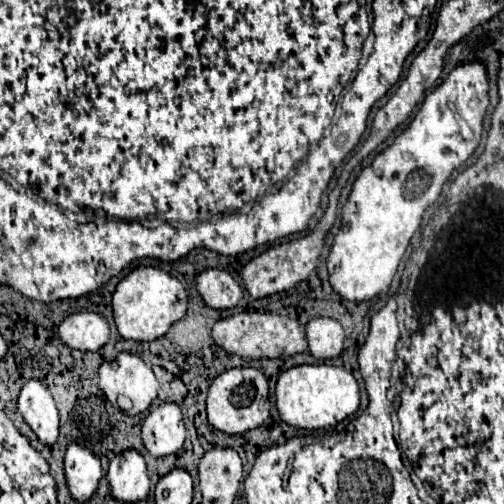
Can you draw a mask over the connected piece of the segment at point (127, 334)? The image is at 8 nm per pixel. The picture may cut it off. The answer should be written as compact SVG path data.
M138 266L118 282L112 294L114 324L122 338L150 342L162 338L168 332L168 328L186 314L186 302L188 302L186 288L174 276L160 268Z

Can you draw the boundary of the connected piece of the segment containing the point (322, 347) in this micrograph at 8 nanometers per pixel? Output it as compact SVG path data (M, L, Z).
M314 318L304 326L308 350L318 360L336 358L344 348L344 330L332 318Z

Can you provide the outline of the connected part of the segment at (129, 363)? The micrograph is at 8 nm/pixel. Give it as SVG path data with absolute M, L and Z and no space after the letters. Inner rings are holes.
M122 352L114 364L104 362L98 370L98 386L106 398L116 406L116 396L124 394L132 400L128 414L142 414L148 410L158 394L158 382L152 368L136 354Z

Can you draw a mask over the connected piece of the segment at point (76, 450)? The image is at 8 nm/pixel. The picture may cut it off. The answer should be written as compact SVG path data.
M70 444L64 458L64 474L70 496L76 502L86 502L98 488L102 466L90 450L78 444Z

